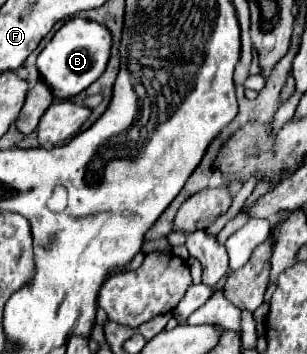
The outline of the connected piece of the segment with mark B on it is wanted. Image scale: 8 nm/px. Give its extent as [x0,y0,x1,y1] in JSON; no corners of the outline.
[36,18,112,100]

